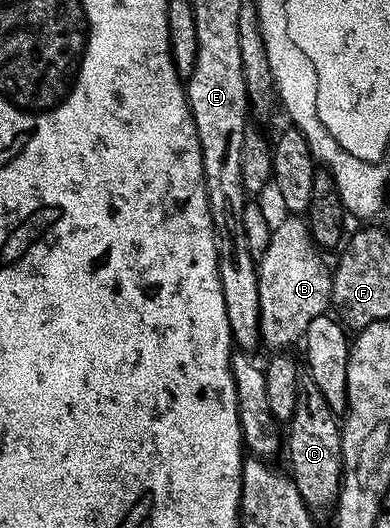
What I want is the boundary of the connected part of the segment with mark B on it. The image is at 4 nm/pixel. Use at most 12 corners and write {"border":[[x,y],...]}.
{"border":[[285,215],[259,258],[262,346],[285,351],[326,316],[330,266]]}

